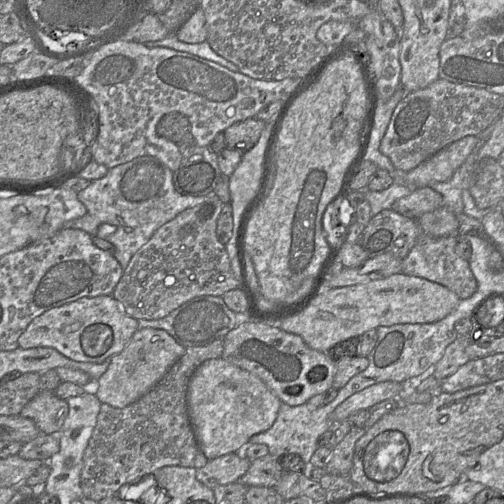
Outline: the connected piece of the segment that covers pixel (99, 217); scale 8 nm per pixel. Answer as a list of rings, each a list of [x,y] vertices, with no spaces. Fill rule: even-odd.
[[[140,156],[127,163],[110,168],[104,177],[91,181],[88,187],[78,192],[77,197],[85,205],[86,214],[66,222],[64,228],[81,229],[92,237],[96,236],[112,243],[114,246],[113,256],[120,263],[123,270],[127,267],[137,250],[150,239],[159,227],[175,218],[183,210],[194,207],[204,201],[204,196],[179,193],[173,184],[173,171],[153,156]],[[103,224],[115,226],[115,231],[111,234],[103,234],[100,231],[100,227]]]

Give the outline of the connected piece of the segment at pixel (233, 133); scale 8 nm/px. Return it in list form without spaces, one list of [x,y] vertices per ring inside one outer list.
[[[257,118],[232,124],[223,131],[227,147],[245,153],[257,143],[265,125],[265,121]]]

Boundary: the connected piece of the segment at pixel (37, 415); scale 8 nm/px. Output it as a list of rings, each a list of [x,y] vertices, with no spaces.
[[[40,390],[23,407],[19,415],[31,419],[40,433],[58,435],[68,415],[68,404],[54,391]]]

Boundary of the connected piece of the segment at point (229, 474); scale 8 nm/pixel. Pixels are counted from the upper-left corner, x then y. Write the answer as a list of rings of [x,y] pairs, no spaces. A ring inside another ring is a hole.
[[[229,453],[212,460],[196,469],[196,478],[210,489],[217,486],[235,483],[248,471],[251,461]]]

